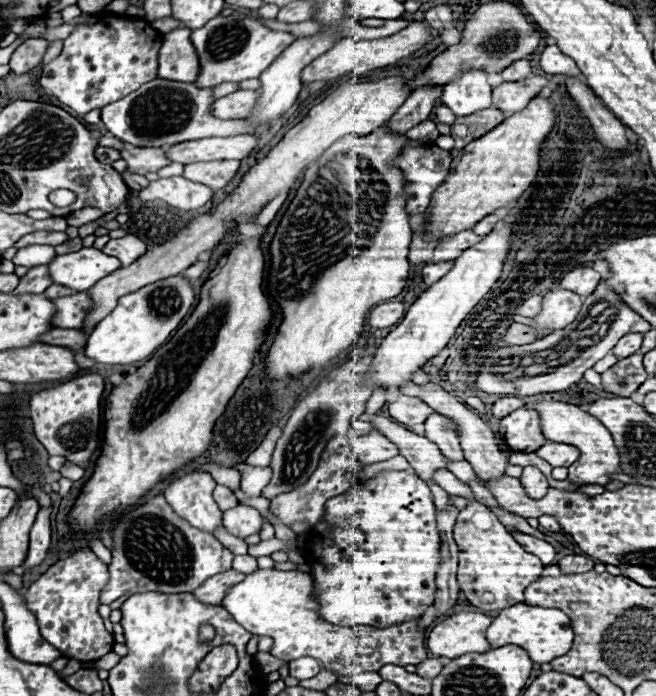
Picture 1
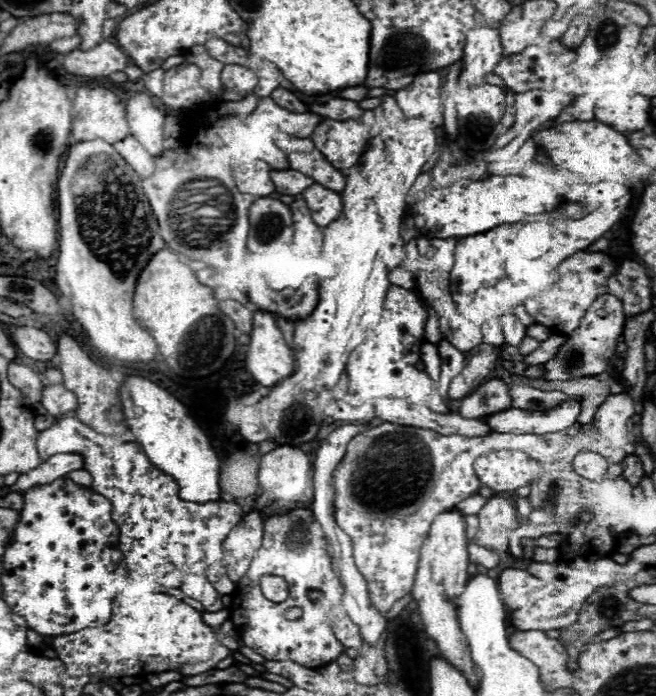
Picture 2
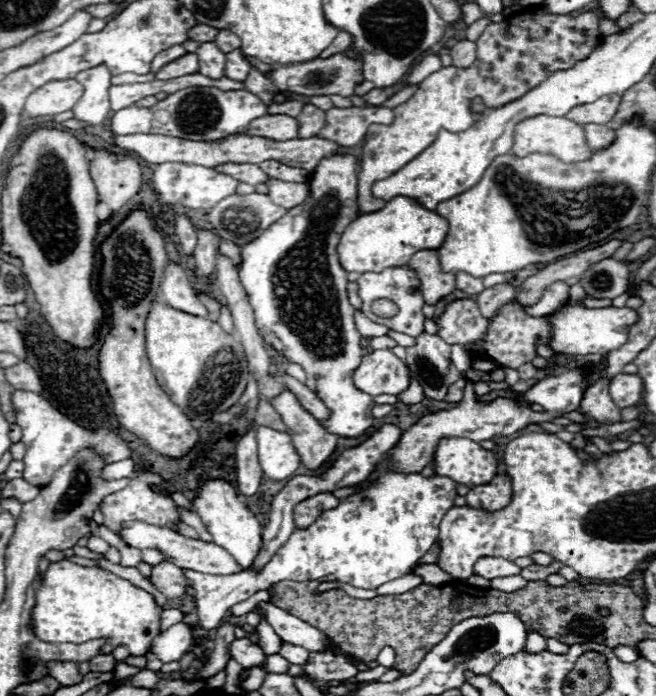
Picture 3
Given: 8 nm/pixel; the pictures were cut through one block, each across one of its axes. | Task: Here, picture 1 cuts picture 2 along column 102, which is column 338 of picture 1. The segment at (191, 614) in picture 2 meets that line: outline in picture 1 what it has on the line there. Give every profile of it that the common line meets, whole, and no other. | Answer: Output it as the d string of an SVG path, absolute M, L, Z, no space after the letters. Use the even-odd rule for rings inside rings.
M256 570L242 582L232 586L224 598L224 608L248 632L256 636L270 636L274 640L270 654L286 662L300 656L312 656L322 662L324 670L340 676L354 676L360 672L378 672L380 666L420 664L428 658L424 648L424 630L416 620L398 626L334 626L320 618L314 598L314 580L306 572L284 570Z

